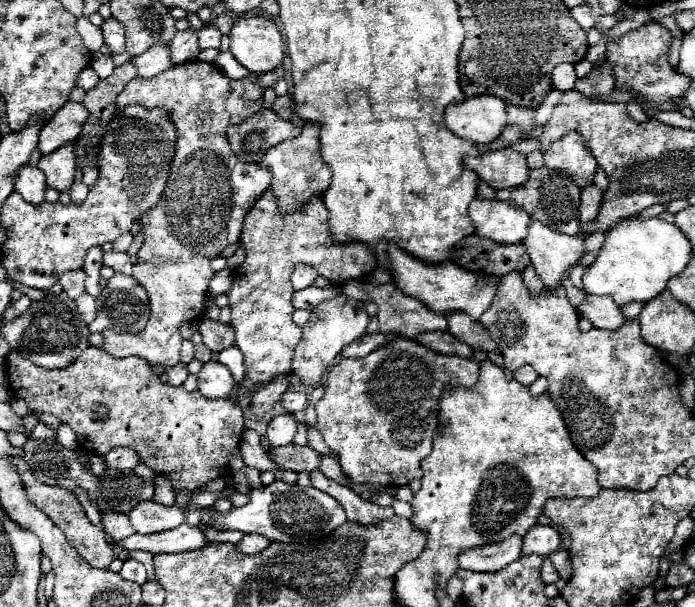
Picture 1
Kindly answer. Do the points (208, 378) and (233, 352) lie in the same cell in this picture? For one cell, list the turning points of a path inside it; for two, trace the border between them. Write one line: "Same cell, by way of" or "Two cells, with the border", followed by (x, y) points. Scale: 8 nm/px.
Two cells, with the border (215, 358), (218, 362), (221, 362), (222, 364), (224, 364), (224, 366), (227, 366), (229, 368), (229, 371), (232, 373), (233, 379), (238, 384)

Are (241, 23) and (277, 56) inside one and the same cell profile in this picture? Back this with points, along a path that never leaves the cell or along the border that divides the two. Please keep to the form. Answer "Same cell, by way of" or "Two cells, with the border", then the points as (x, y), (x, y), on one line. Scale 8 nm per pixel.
Same cell, by way of (247, 34)

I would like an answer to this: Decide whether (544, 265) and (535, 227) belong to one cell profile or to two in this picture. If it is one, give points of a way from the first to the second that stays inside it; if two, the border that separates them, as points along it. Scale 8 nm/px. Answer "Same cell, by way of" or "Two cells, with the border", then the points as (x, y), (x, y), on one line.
Same cell, by way of (544, 247)

